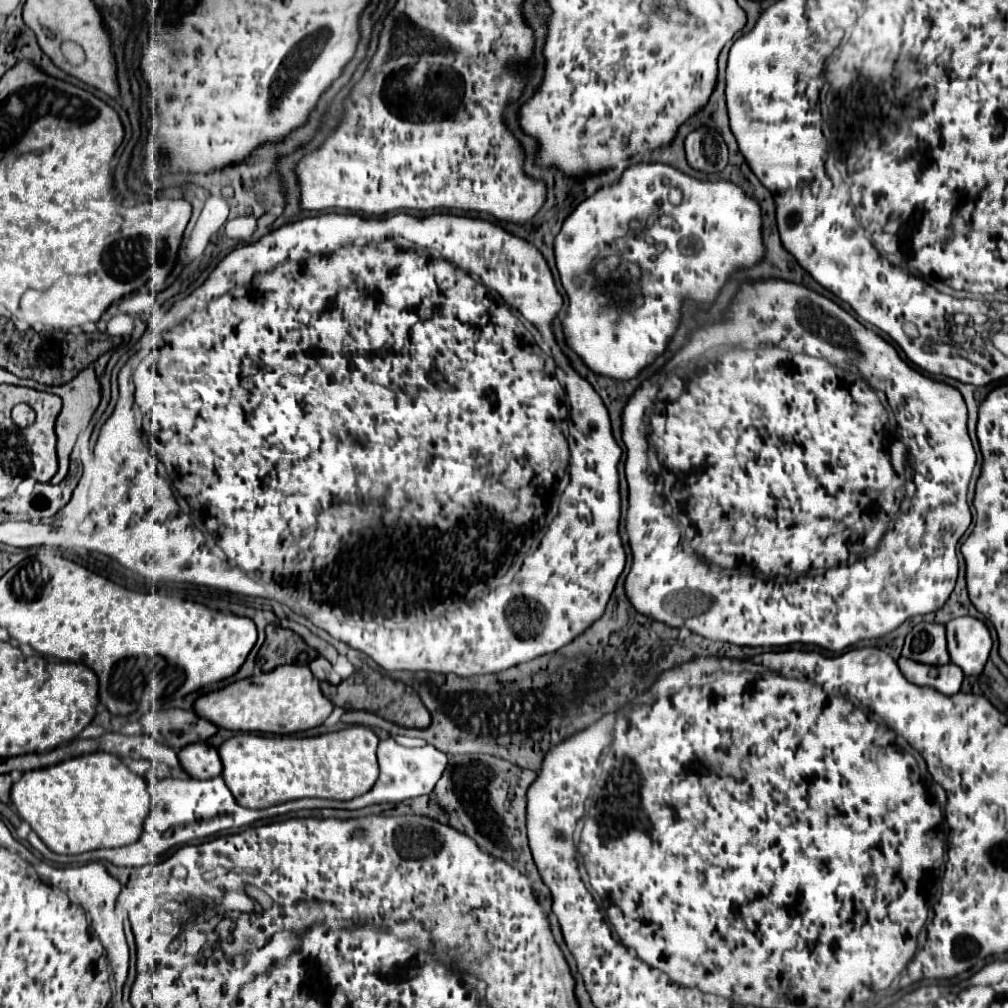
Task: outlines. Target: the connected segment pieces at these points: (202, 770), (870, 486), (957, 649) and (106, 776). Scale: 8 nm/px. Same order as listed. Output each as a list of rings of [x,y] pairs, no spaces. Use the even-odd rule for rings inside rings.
[[[192,743],[178,753],[184,771],[194,779],[212,779],[222,773],[222,761],[218,749],[208,743]]]
[[[770,279],[770,281],[760,281],[760,283],[754,283],[754,285],[744,285],[742,291],[738,293],[736,301],[732,303],[730,311],[728,311],[728,323],[714,325],[714,327],[704,327],[702,331],[698,331],[696,335],[692,335],[690,345],[684,347],[682,351],[678,351],[678,353],[665,364],[664,371],[662,371],[660,375],[659,372],[654,374],[651,378],[646,380],[646,383],[644,383],[644,385],[642,385],[632,397],[630,397],[628,405],[626,405],[626,409],[624,409],[624,417],[622,417],[622,419],[624,419],[624,423],[622,423],[622,439],[624,439],[624,445],[626,445],[626,449],[628,449],[628,457],[626,457],[626,479],[628,479],[628,487],[630,487],[628,513],[626,513],[626,531],[628,531],[628,537],[630,537],[630,549],[632,549],[632,557],[634,557],[634,559],[632,559],[632,569],[630,569],[628,577],[626,577],[626,595],[628,595],[628,599],[630,599],[630,603],[634,605],[636,611],[640,611],[640,613],[644,613],[644,615],[648,615],[648,617],[652,615],[652,619],[662,621],[662,623],[666,623],[666,625],[670,625],[670,627],[688,627],[690,631],[694,631],[694,633],[698,633],[698,635],[702,635],[702,637],[708,637],[708,639],[712,639],[712,641],[763,648],[784,647],[784,645],[802,643],[802,645],[818,645],[818,647],[824,647],[824,649],[828,649],[828,651],[842,651],[842,649],[846,649],[846,647],[850,647],[850,645],[854,645],[854,643],[858,643],[858,641],[862,641],[862,639],[878,639],[878,637],[884,637],[886,633],[890,633],[890,631],[894,631],[896,627],[900,627],[906,619],[916,617],[916,615],[926,615],[926,613],[938,611],[938,609],[946,603],[946,599],[950,597],[950,593],[952,593],[952,589],[954,589],[956,577],[958,577],[956,545],[958,545],[960,537],[964,535],[964,531],[968,529],[970,521],[972,521],[972,517],[970,517],[970,509],[968,509],[968,483],[970,483],[970,477],[972,477],[972,471],[974,471],[974,463],[976,463],[976,451],[974,451],[974,447],[972,447],[972,441],[970,441],[970,437],[968,437],[968,429],[966,429],[966,403],[964,403],[960,391],[956,391],[956,389],[950,387],[950,385],[938,383],[938,381],[934,381],[934,379],[922,375],[920,371],[912,369],[908,363],[904,363],[904,361],[900,359],[900,355],[896,353],[896,349],[894,349],[890,343],[886,343],[886,341],[874,333],[872,329],[866,329],[862,323],[858,323],[852,315],[848,315],[844,309],[840,309],[834,301],[830,301],[830,299],[826,299],[826,297],[822,297],[822,295],[818,295],[818,293],[814,293],[814,291],[810,291],[810,289],[806,289],[806,287],[802,287],[802,285],[786,283],[786,281],[780,281],[780,279]],[[727,347],[764,347],[764,349],[754,349],[754,351],[734,351],[734,348],[730,350]],[[876,391],[882,391],[882,393],[886,395],[888,405],[890,405],[890,411],[894,413],[894,419],[896,419],[896,423],[898,423],[898,437],[900,437],[902,441],[898,441],[892,423],[888,423],[888,413],[886,413],[886,409],[882,407],[882,403],[880,403],[880,399],[878,399],[878,395],[876,395]],[[656,395],[660,395],[660,397],[658,397],[656,407],[652,409],[648,431],[650,431],[650,435],[652,435],[652,441],[654,441],[654,445],[656,445],[656,449],[658,449],[658,459],[660,459],[660,463],[662,463],[660,476],[664,479],[664,483],[666,483],[666,497],[668,497],[672,503],[676,503],[676,501],[680,501],[680,499],[686,503],[686,515],[688,515],[688,519],[690,519],[690,527],[686,529],[686,537],[690,539],[692,549],[694,549],[698,555],[694,555],[694,551],[686,551],[686,549],[682,547],[682,541],[678,539],[678,531],[674,531],[674,523],[670,523],[670,515],[668,515],[666,509],[662,507],[662,499],[658,499],[658,493],[654,491],[654,483],[650,483],[650,471],[652,471],[652,467],[650,467],[650,463],[648,463],[648,435],[646,435],[646,421],[644,421],[644,415],[646,415],[646,413],[650,411],[650,407],[654,405]],[[904,443],[906,443],[906,447],[910,447],[912,481],[914,481],[914,485],[916,485],[916,493],[914,493],[914,497],[912,497],[912,509],[908,509],[906,515],[900,515],[900,517],[894,521],[892,529],[890,529],[892,517],[898,513],[900,503],[902,503],[902,499],[904,499],[904,495],[906,495],[906,487],[904,487],[906,447],[904,447]],[[864,547],[874,549],[874,551],[872,551],[870,555],[862,555],[862,557],[856,559],[852,565],[844,565],[844,561],[848,559],[848,553],[856,553],[856,555],[858,555]],[[700,557],[704,557],[704,561],[706,561],[708,565],[734,567],[734,571],[742,571],[742,579],[718,579],[718,571],[714,571],[714,567],[708,567],[706,563],[702,563]],[[790,573],[798,573],[798,575],[796,575],[792,581],[786,579],[784,585],[780,585],[780,583],[776,583],[776,581],[768,581],[768,579],[764,579],[764,577],[770,577],[770,579],[772,579],[772,577],[778,577],[778,575],[788,577]]]
[[[958,617],[946,623],[946,635],[950,661],[958,663],[964,675],[978,675],[992,649],[988,627],[974,617]]]
[[[88,753],[44,769],[26,771],[22,779],[12,785],[12,801],[18,807],[20,817],[30,823],[30,827],[46,843],[46,847],[50,847],[50,851],[54,853],[64,855],[134,843],[142,833],[146,815],[150,813],[152,805],[146,779],[138,773],[132,773],[116,755],[110,753]]]

